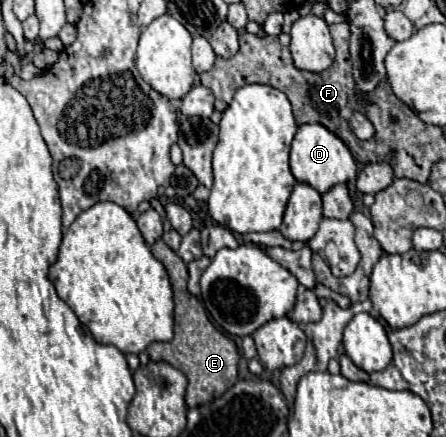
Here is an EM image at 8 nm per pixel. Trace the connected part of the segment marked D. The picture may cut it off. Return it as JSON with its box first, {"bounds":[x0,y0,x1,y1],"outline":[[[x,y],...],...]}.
{"bounds":[290,123,358,195],"outline":[[[318,123],[298,127],[298,133],[296,133],[296,137],[292,141],[292,149],[290,149],[290,169],[292,169],[292,175],[296,177],[296,181],[308,183],[320,195],[330,191],[334,185],[356,179],[356,173],[358,173],[356,161],[354,161],[352,153],[348,151],[348,147],[334,133],[330,133],[326,127],[322,127]]]}

